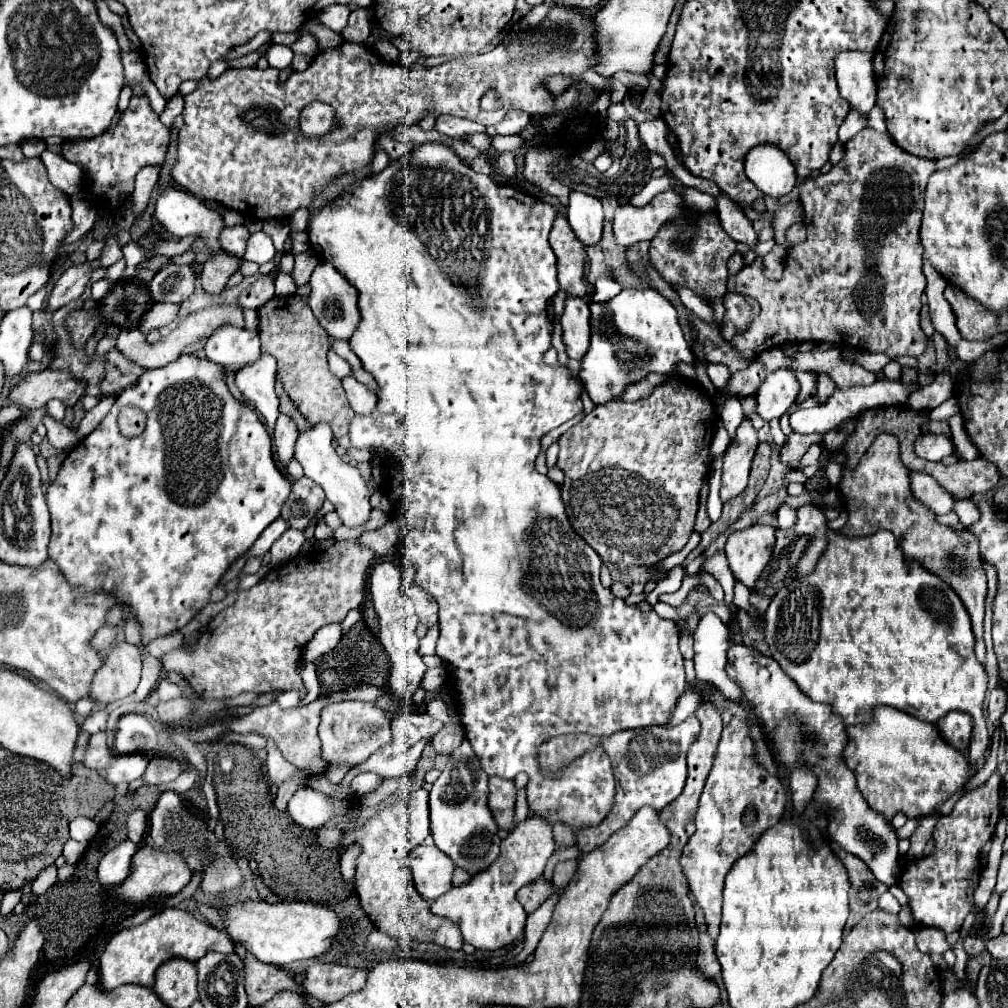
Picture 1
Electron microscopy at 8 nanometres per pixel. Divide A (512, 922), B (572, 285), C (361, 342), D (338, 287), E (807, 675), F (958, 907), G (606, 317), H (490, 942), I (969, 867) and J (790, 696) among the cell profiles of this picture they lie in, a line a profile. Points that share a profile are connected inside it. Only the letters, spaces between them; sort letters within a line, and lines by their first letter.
A H
B
C
D
E
F I
G
J

